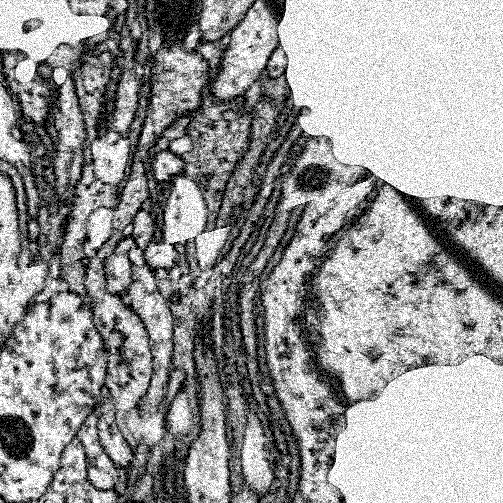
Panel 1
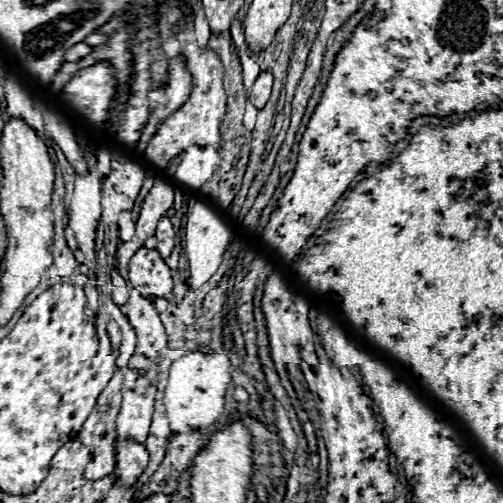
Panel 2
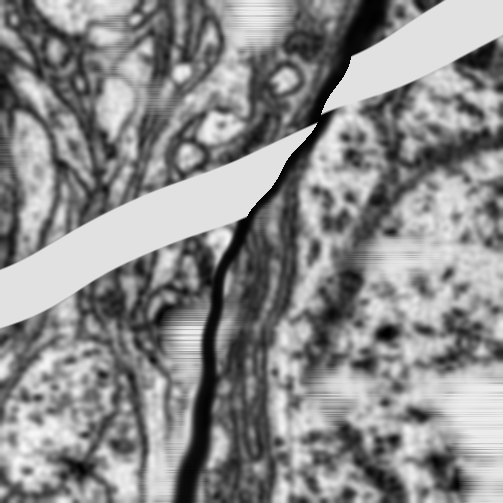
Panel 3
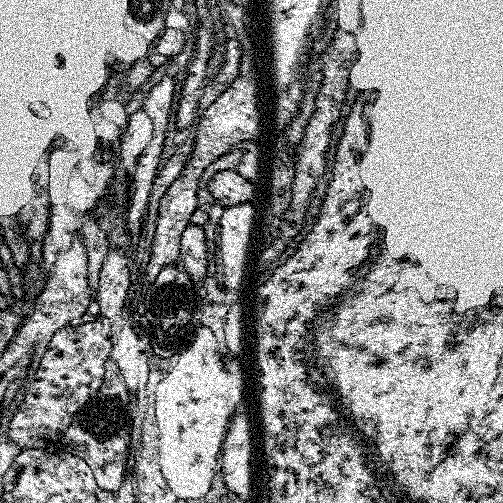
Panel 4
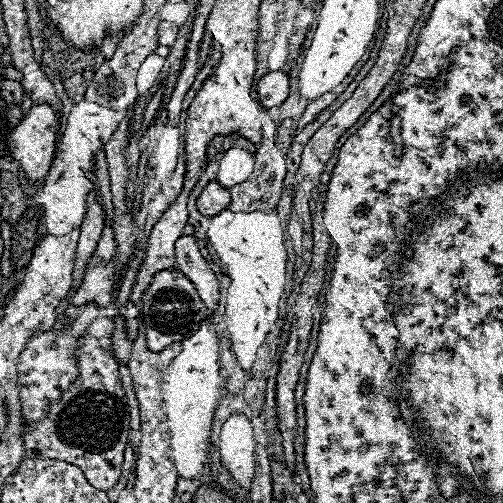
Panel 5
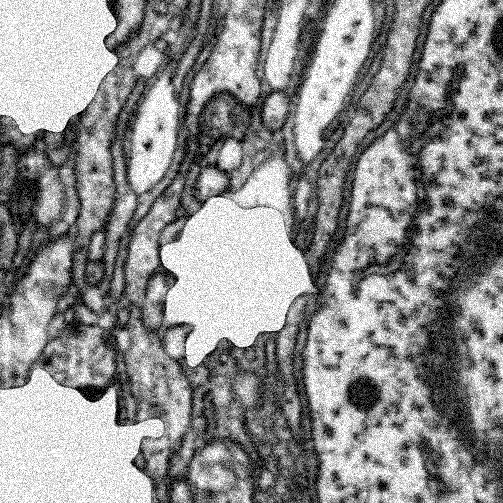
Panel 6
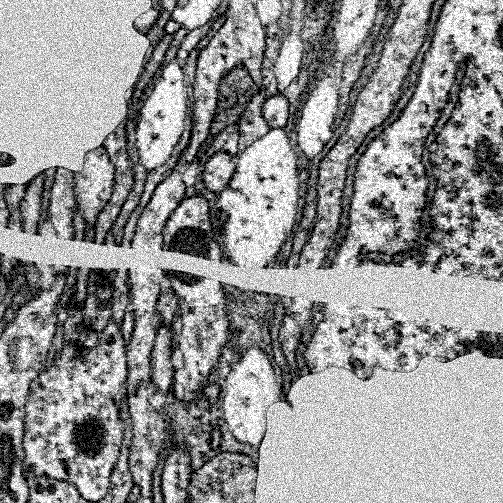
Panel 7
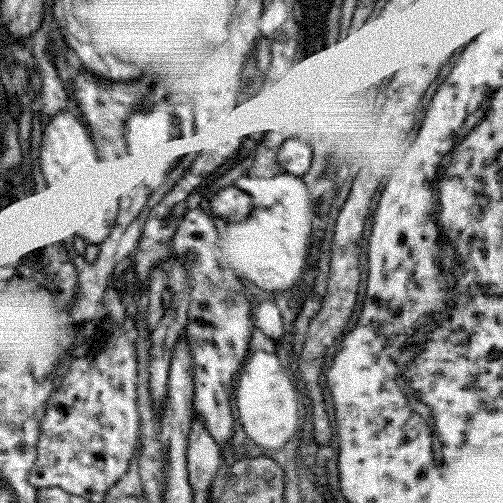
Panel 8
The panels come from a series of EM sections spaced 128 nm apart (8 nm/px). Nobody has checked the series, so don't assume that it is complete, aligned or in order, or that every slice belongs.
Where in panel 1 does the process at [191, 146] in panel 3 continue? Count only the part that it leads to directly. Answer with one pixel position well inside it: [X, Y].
[167, 164]

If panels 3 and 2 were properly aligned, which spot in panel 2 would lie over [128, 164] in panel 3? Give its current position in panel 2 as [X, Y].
[135, 177]

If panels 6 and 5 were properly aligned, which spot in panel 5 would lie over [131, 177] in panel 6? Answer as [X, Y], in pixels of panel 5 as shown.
[145, 189]

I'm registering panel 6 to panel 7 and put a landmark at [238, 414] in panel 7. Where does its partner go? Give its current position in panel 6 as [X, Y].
[241, 395]

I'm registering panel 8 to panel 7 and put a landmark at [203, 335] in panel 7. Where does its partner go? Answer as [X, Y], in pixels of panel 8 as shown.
[203, 330]

